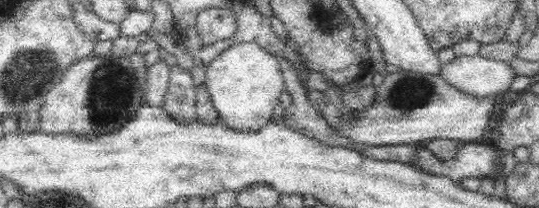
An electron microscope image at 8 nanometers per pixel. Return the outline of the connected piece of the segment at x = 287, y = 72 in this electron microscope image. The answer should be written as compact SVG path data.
M277 57L281 64L283 79L285 80L285 91L291 95L291 105L283 113L283 123L291 127L298 128L313 138L321 140L326 144L352 148L353 151L364 152L369 149L369 144L363 142L353 142L351 138L335 132L335 129L327 124L327 120L317 115L317 111L311 108L311 103L307 99L305 89L301 81L297 78L297 71L284 59Z

